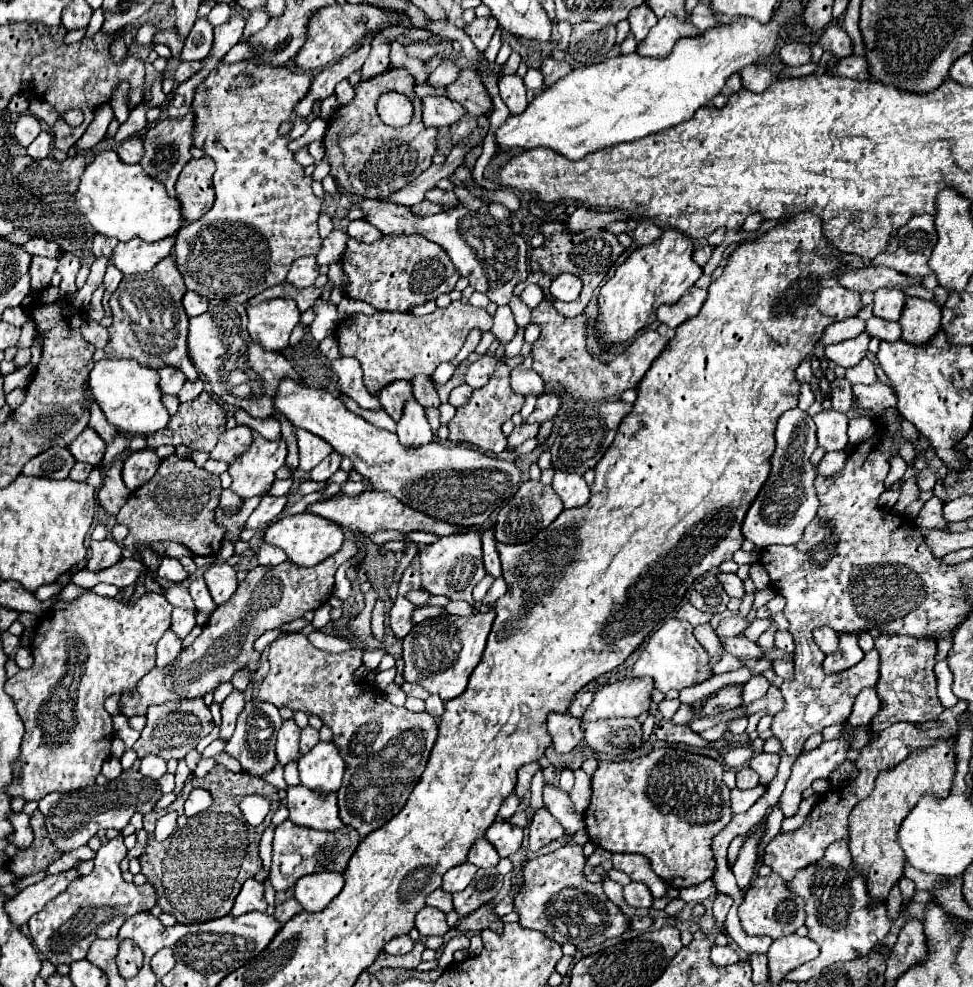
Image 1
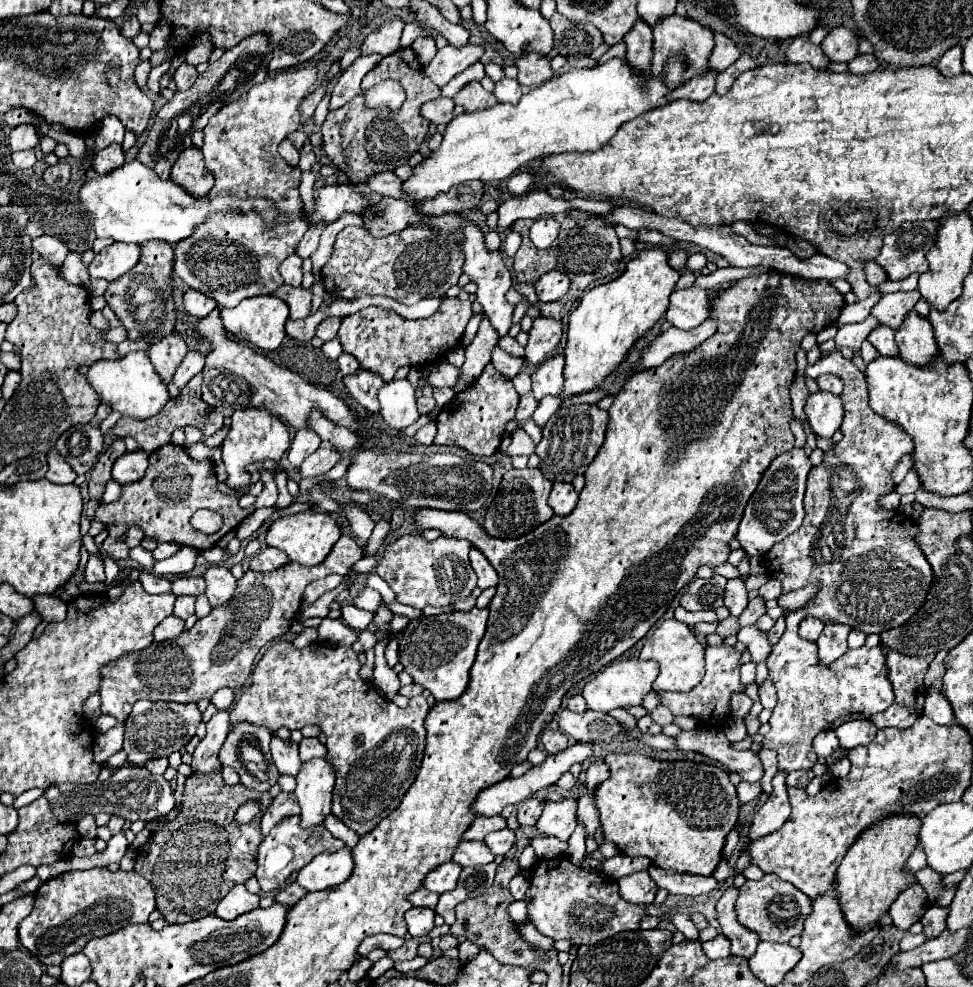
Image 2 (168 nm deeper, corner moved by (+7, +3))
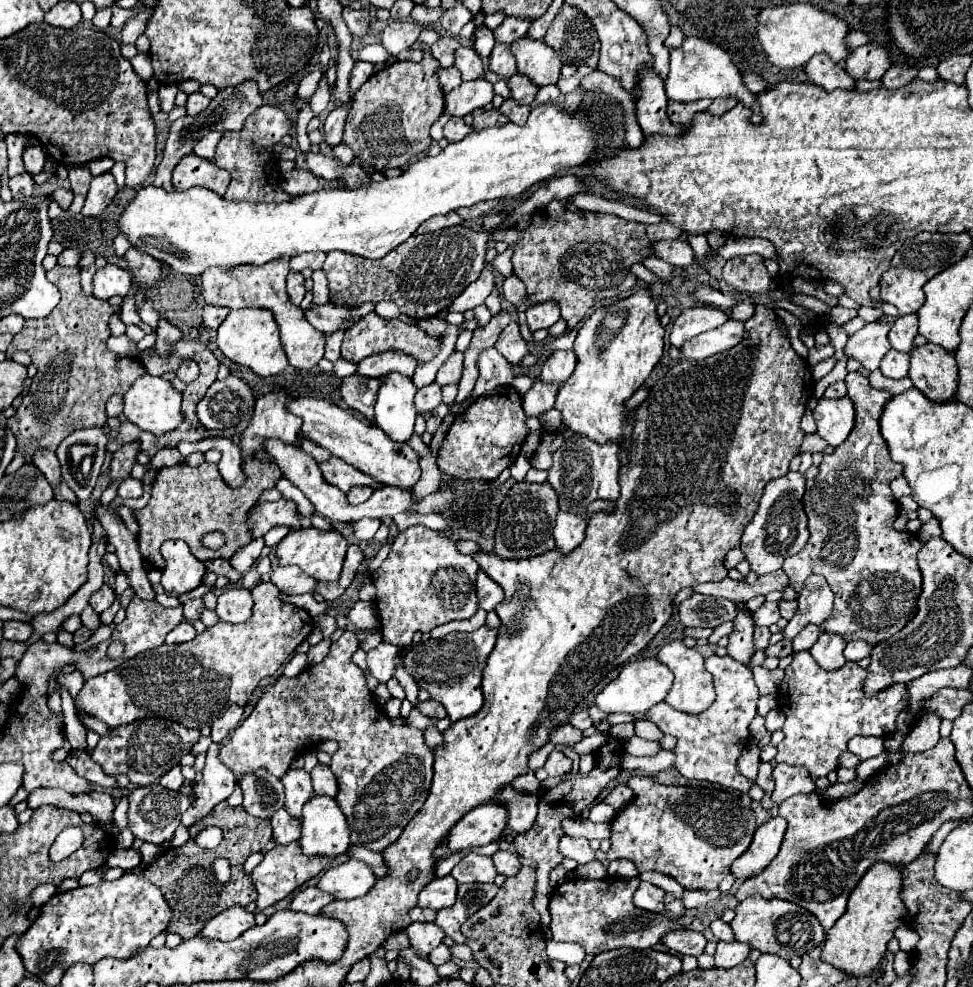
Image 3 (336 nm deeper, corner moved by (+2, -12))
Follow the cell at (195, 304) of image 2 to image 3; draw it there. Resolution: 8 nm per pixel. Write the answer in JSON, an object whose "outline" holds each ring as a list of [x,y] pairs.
{"outline":[[[205,305],[203,307],[203,325],[209,329],[217,329],[221,325],[221,321],[229,315],[229,311],[225,307],[213,307],[213,305]]]}

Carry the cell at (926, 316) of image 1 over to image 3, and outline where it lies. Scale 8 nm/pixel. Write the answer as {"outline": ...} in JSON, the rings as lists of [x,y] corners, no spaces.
{"outline":[[[921,345],[909,351],[911,369],[909,377],[913,385],[933,401],[947,401],[955,395],[957,387],[957,363],[953,353],[939,345]]]}

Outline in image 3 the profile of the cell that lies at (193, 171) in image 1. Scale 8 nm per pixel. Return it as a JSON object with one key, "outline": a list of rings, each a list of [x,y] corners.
{"outline":[[[197,155],[183,157],[179,165],[173,171],[173,187],[175,191],[191,189],[191,187],[205,187],[209,191],[215,191],[217,195],[225,195],[225,189],[229,185],[227,171],[215,167],[215,163],[201,159]]]}

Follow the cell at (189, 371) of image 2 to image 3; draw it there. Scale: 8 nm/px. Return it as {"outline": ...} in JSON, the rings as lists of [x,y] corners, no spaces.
{"outline":[[[183,361],[181,367],[177,369],[177,377],[179,377],[185,385],[193,383],[193,381],[199,377],[199,367],[197,367],[197,363],[195,363],[195,361]]]}

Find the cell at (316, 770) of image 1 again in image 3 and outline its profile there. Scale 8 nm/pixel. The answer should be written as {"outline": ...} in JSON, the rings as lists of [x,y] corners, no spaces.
{"outline":[[[313,795],[303,807],[303,831],[299,839],[307,855],[341,855],[349,847],[345,815],[329,795]]]}

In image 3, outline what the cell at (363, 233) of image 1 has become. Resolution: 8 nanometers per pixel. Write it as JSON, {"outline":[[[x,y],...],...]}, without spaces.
{"outline":[[[457,213],[441,215],[441,217],[435,217],[435,219],[427,219],[427,223],[423,223],[423,227],[419,227],[419,231],[415,231],[415,235],[439,231],[439,229],[445,229],[445,227],[451,227],[451,225],[459,225],[459,223],[463,223],[463,219]]]}

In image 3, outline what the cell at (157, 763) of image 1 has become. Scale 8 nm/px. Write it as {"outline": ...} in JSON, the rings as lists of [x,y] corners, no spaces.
{"outline":[[[173,767],[167,775],[161,777],[159,781],[163,787],[167,789],[179,789],[183,785],[183,775],[181,775],[181,767]]]}

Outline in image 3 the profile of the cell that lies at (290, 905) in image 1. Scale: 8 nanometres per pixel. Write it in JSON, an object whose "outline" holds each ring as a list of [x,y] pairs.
{"outline":[[[307,887],[307,889],[299,891],[299,893],[293,897],[289,909],[291,909],[291,911],[301,911],[301,913],[307,913],[307,915],[317,915],[317,913],[319,913],[327,903],[331,903],[331,901],[333,901],[331,895],[319,891],[317,887]]]}

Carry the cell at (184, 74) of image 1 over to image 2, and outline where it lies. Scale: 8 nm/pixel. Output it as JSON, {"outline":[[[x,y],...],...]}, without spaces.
{"outline":[[[182,64],[182,66],[176,70],[176,74],[174,74],[174,80],[176,80],[178,90],[188,90],[188,88],[194,84],[196,78],[198,78],[198,72],[196,72],[196,68],[190,66],[190,64]]]}

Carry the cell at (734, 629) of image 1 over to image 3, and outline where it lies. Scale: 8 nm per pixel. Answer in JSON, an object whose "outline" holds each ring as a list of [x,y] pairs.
{"outline":[[[765,601],[765,603],[753,613],[753,619],[755,619],[755,625],[757,625],[757,627],[771,627],[773,623],[777,623],[777,621],[781,619],[777,603]]]}

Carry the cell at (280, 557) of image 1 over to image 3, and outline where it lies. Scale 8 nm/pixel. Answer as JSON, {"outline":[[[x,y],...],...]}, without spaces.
{"outline":[[[277,565],[273,571],[271,571],[271,583],[281,591],[281,593],[287,593],[287,595],[297,595],[297,593],[313,593],[315,589],[315,579],[311,579],[309,575],[305,575],[303,571],[299,571],[299,567],[293,567],[293,565],[287,565],[287,567],[281,567]]]}

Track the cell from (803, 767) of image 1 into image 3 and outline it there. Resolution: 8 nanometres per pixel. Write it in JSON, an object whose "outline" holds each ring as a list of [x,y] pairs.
{"outline":[[[773,817],[761,827],[757,827],[749,849],[731,865],[731,871],[735,873],[735,877],[747,879],[763,871],[763,867],[767,867],[775,859],[781,847],[785,829],[787,829],[787,821],[783,817]]]}

